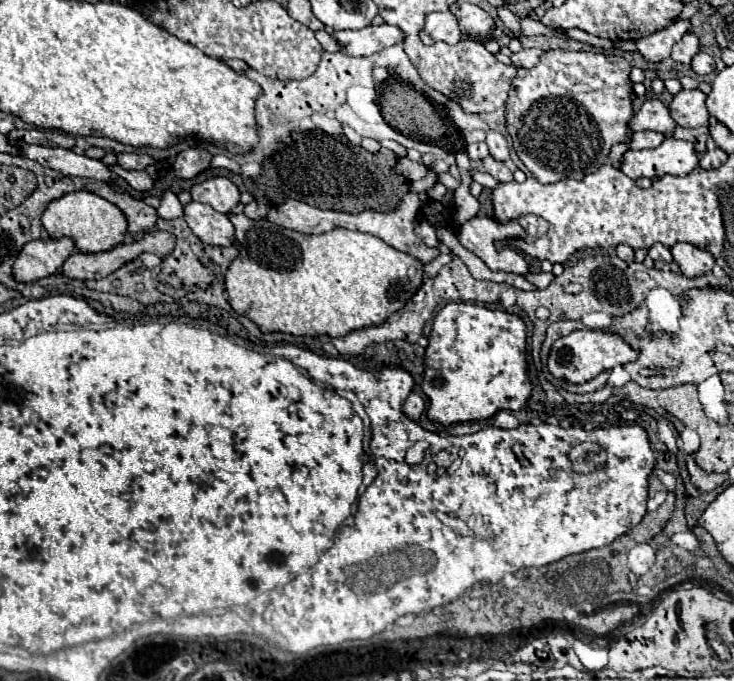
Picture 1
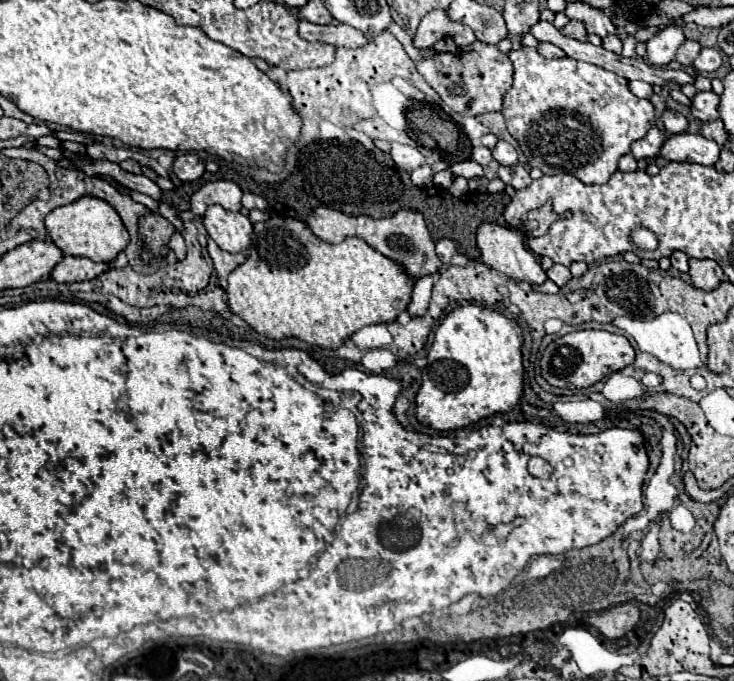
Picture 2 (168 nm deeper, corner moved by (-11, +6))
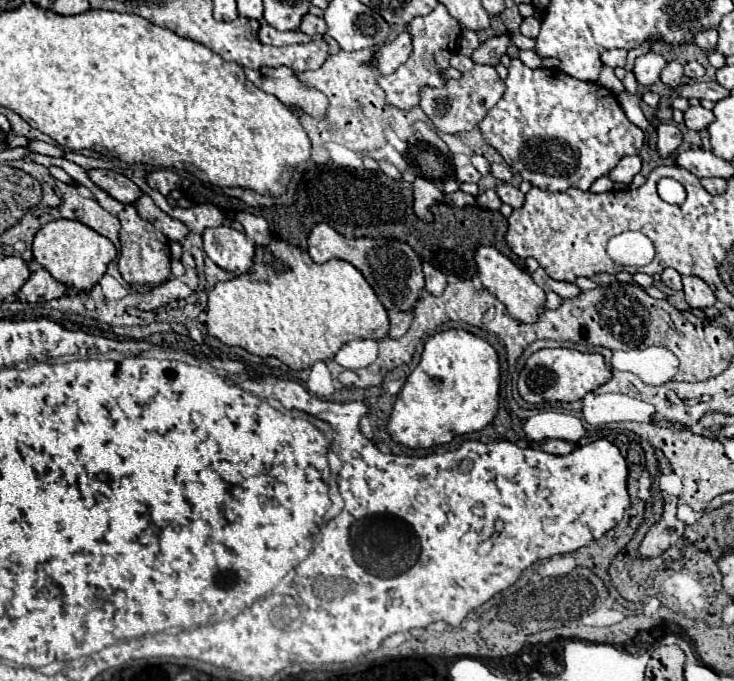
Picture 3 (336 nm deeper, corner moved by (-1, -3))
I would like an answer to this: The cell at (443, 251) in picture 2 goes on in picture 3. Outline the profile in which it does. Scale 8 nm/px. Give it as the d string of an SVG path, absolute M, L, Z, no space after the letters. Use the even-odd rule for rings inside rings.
M424 264L424 278L426 278L426 290L430 294L440 296L444 292L444 288L446 288L446 276L440 270L436 270L430 264Z

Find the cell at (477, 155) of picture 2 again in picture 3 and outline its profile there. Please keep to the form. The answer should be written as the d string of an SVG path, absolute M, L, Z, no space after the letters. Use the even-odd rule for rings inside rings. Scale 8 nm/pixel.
M468 164L468 166L462 166L462 168L456 168L456 180L458 182L478 182L480 172L472 164Z

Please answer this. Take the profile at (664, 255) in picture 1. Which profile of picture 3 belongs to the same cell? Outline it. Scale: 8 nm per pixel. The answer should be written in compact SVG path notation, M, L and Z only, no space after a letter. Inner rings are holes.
M666 268L662 272L662 284L672 288L672 290L682 290L682 278L674 268Z

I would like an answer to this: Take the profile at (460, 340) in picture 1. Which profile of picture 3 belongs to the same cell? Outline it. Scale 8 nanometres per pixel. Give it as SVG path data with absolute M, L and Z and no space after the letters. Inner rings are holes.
M446 330L428 338L416 370L408 376L388 418L388 434L408 448L432 448L458 434L482 430L498 412L500 364L496 350L466 330Z

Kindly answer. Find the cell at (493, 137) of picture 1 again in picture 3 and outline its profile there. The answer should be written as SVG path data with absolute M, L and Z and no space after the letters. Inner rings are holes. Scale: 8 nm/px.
M492 164L492 176L498 178L500 182L510 182L512 178L512 170L506 166L506 164Z

